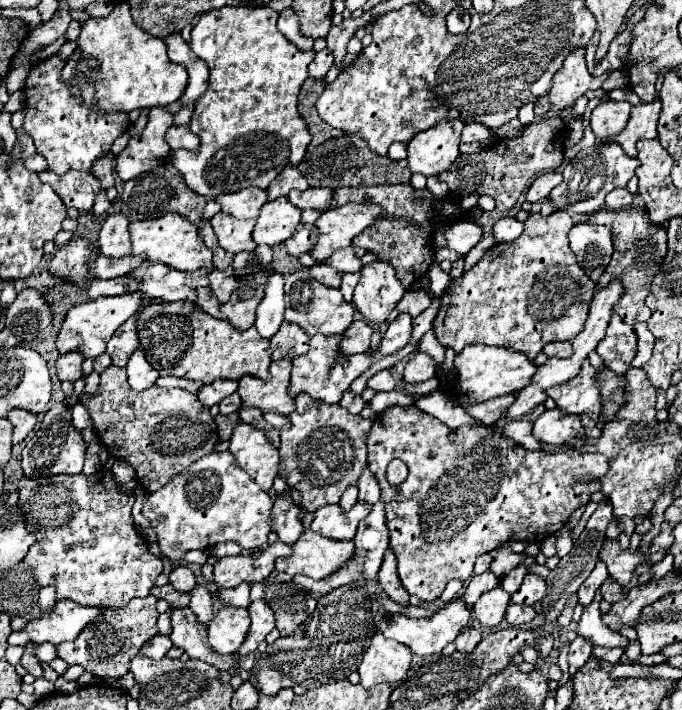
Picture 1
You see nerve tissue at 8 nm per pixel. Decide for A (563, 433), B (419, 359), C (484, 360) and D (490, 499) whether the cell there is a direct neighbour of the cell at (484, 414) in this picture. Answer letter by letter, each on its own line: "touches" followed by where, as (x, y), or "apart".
A: apart
B: apart
C: touches (488, 399)
D: touches (485, 424)

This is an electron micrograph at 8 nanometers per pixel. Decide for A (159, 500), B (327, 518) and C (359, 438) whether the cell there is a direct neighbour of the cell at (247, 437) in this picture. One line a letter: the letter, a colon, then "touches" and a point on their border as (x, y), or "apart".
A: touches (246, 472)
B: apart
C: touches (278, 462)

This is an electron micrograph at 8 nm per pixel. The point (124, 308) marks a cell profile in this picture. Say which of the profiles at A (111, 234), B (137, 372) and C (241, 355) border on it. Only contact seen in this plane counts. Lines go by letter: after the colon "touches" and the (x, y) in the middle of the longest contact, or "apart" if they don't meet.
A: apart
B: apart
C: touches (140, 305)

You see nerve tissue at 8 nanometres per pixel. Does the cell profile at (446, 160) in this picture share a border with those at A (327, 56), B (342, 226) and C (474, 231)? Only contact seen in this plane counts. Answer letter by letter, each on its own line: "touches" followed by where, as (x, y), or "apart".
A: apart
B: apart
C: apart

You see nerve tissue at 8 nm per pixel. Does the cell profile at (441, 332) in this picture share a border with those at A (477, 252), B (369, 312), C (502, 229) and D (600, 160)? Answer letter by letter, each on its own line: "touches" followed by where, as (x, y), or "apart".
A: touches (480, 257)
B: apart
C: touches (515, 238)
D: touches (557, 209)

